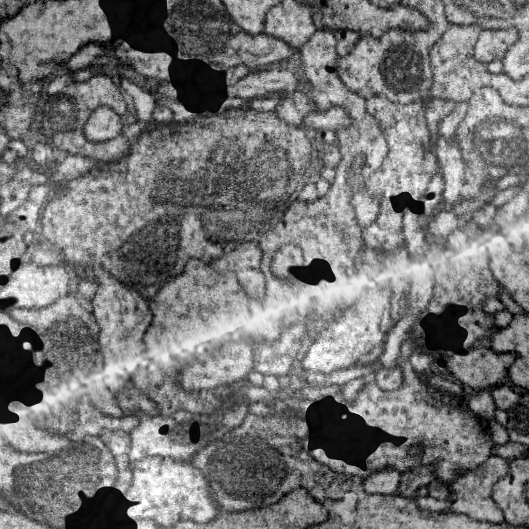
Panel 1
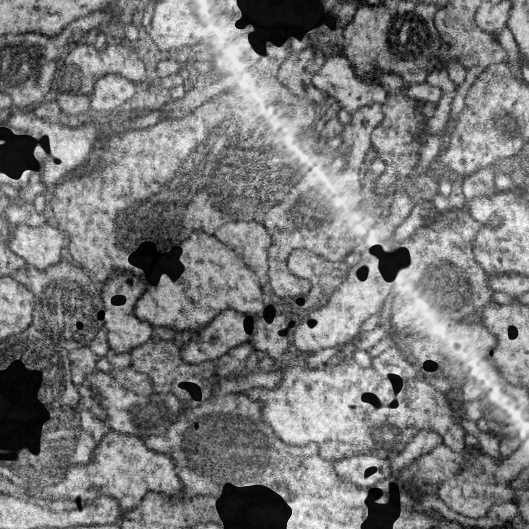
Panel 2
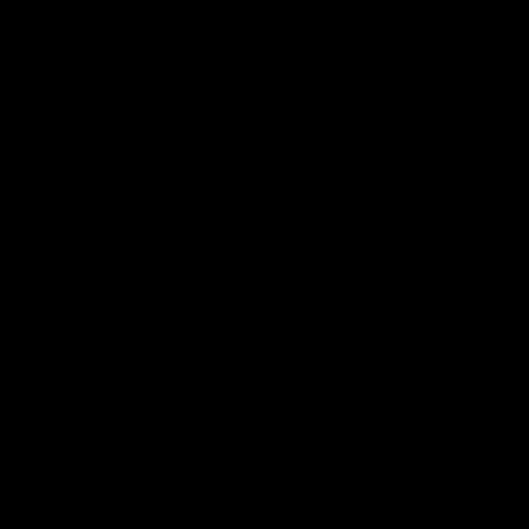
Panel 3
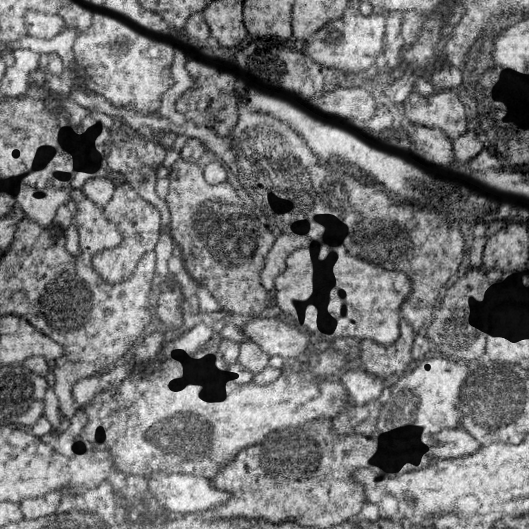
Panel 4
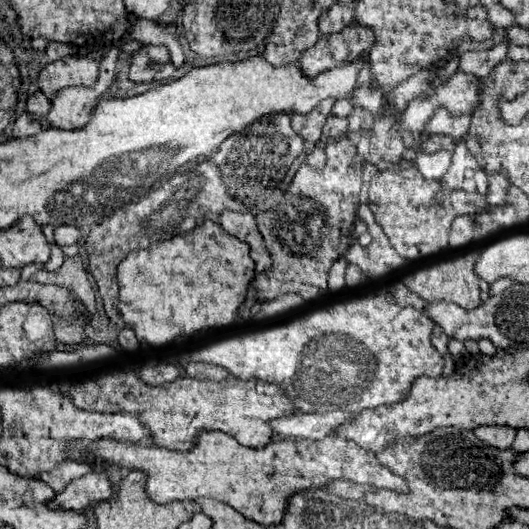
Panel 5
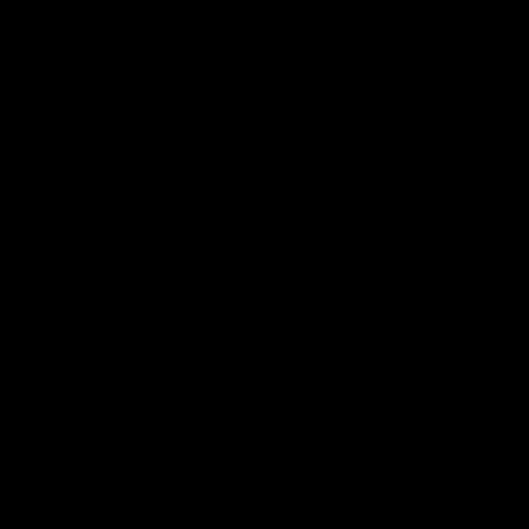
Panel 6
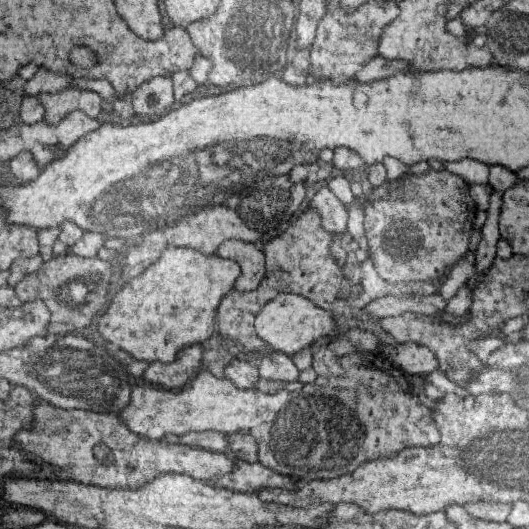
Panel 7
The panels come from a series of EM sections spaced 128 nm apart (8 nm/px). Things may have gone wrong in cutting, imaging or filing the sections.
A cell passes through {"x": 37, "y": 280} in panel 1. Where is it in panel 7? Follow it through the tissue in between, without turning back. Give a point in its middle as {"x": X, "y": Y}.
{"x": 7, "y": 241}

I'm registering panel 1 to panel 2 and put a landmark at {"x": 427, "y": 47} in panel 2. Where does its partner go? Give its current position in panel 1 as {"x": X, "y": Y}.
{"x": 424, "y": 76}

